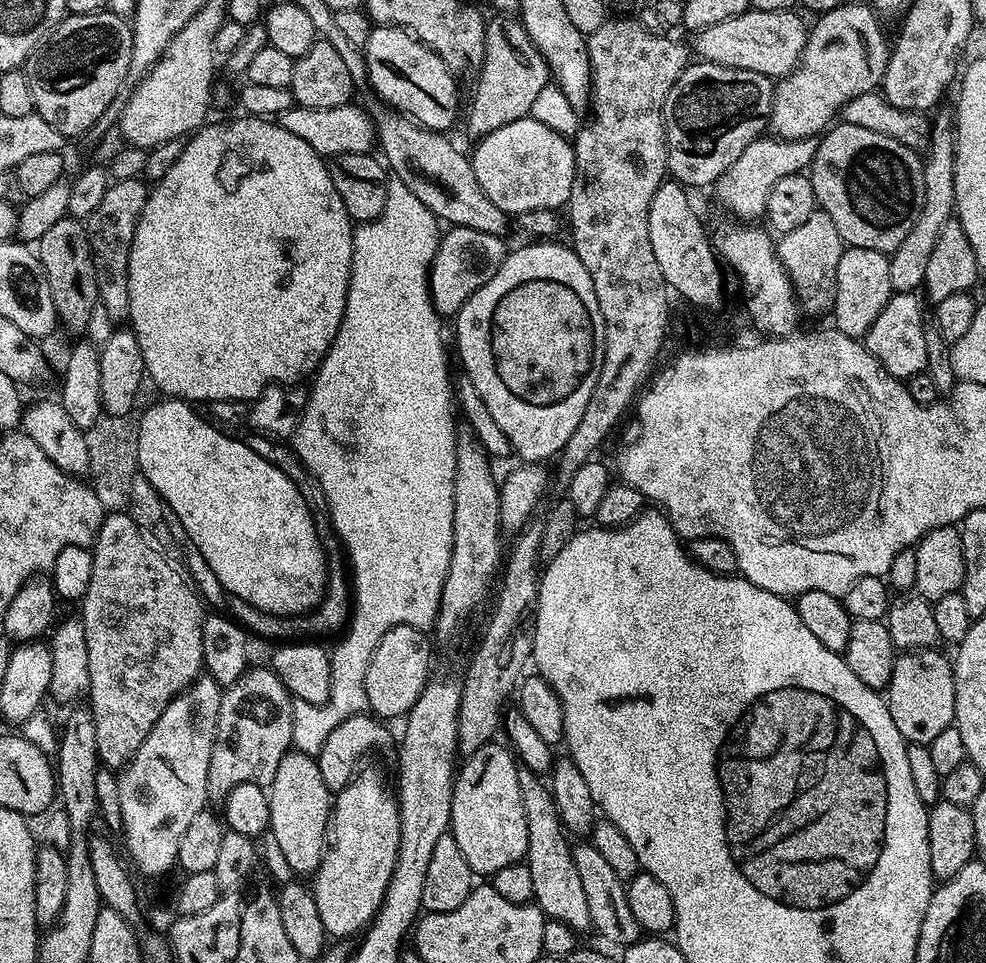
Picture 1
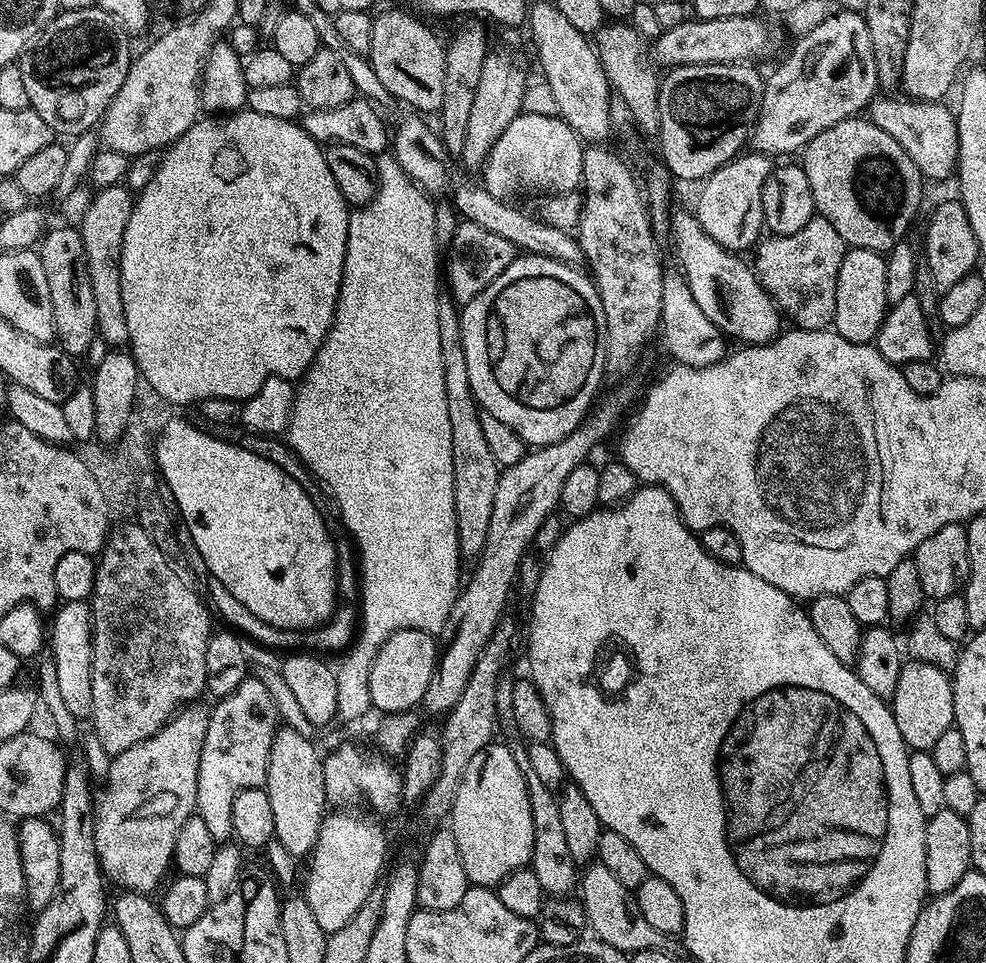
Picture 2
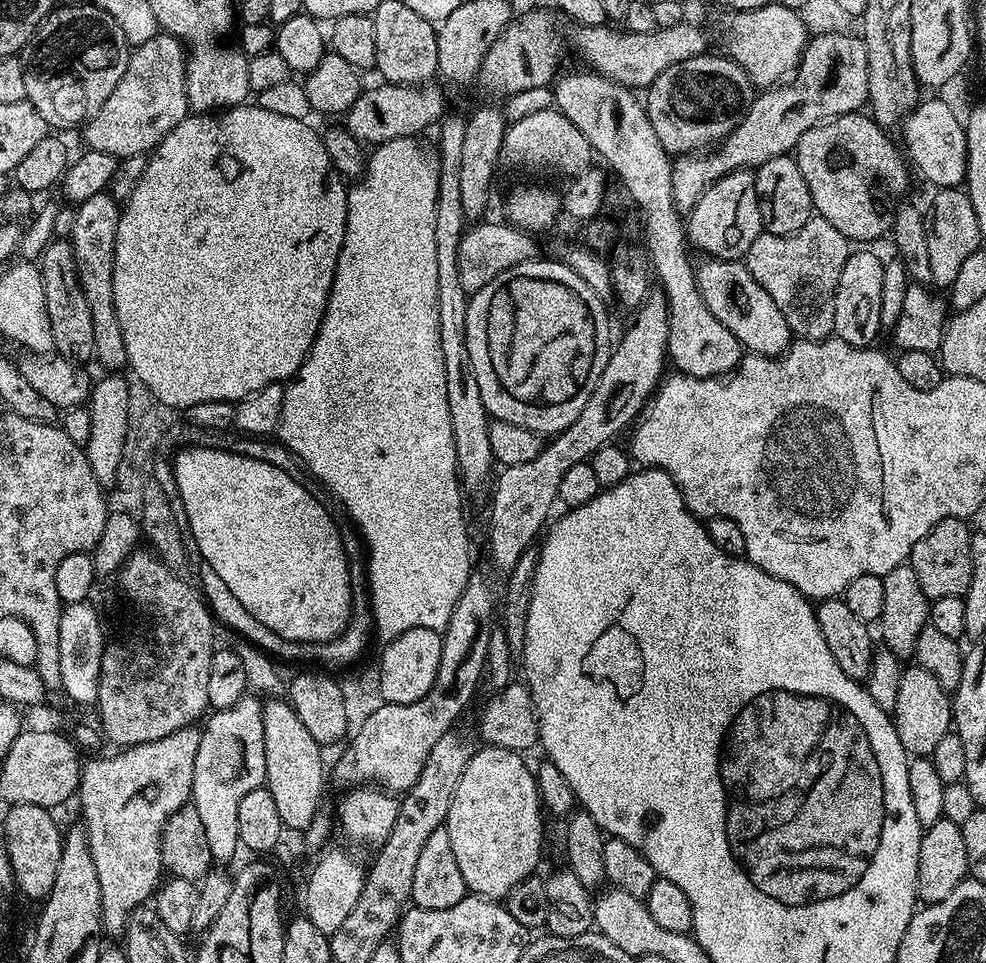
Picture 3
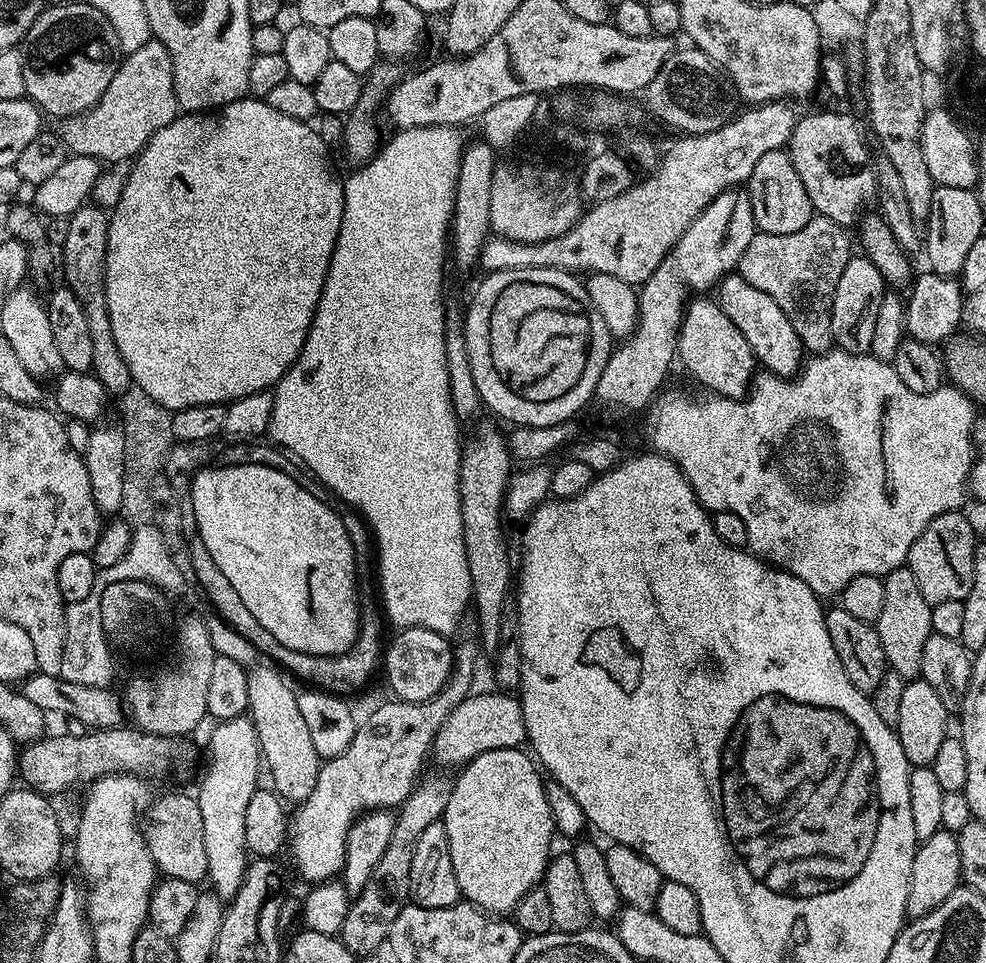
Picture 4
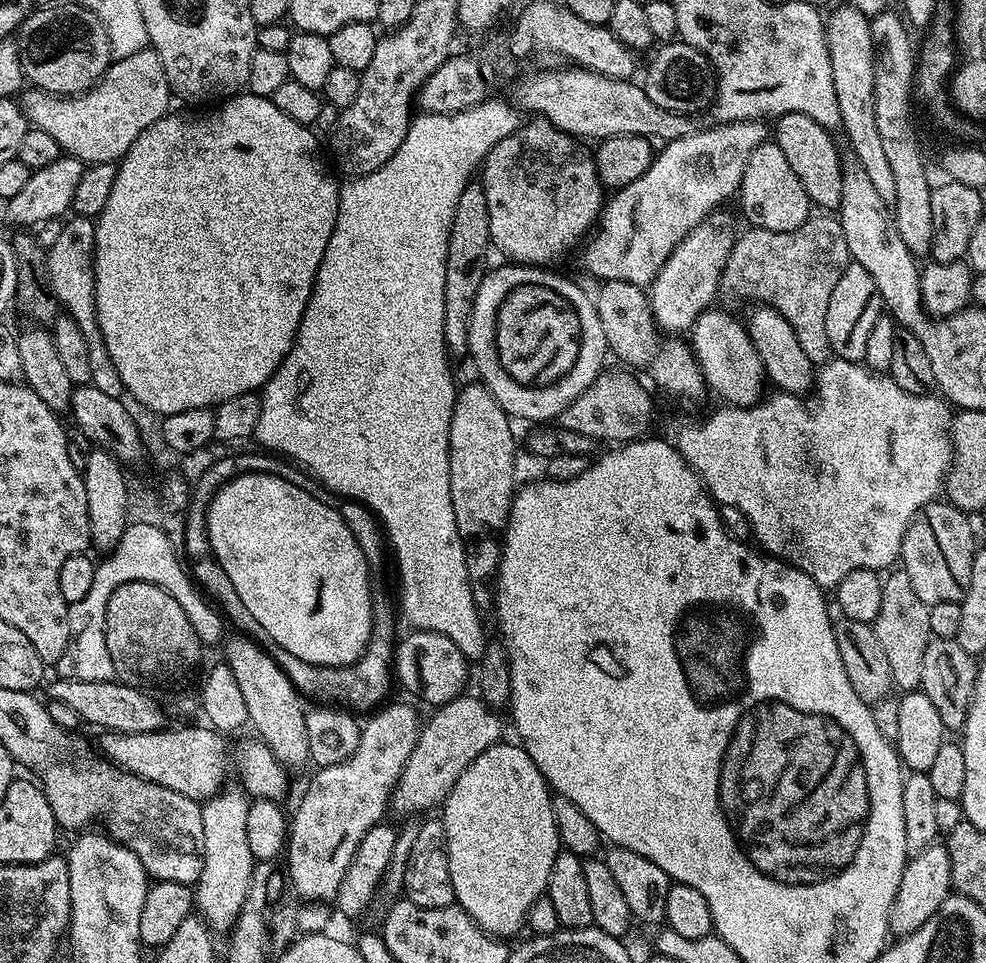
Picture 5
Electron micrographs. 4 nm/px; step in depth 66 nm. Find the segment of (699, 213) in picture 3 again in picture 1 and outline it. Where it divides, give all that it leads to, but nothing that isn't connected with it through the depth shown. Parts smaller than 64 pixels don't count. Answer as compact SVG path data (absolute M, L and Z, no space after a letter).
M765 134L760 139L750 142L742 155L716 180L714 191L724 208L733 212L735 219L740 222L759 221L766 213L766 202L770 198L770 190L778 178L786 178L786 174L804 172L809 167L816 153L817 141L809 138L806 140L781 140Z

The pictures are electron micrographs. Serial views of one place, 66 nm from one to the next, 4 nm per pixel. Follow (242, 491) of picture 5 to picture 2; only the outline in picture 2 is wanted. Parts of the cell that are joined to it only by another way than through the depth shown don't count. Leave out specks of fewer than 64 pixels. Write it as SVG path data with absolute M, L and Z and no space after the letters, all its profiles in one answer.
M165 419L163 427L160 428L154 440L154 457L159 479L171 490L176 508L191 536L191 547L196 547L197 554L204 559L204 564L208 567L209 572L207 575L211 579L222 582L222 586L226 586L226 590L230 590L230 594L234 594L234 598L238 598L238 602L242 602L242 606L246 606L246 610L250 610L250 614L262 618L262 622L275 628L311 630L331 620L332 613L335 612L338 603L336 591L337 541L332 540L331 534L328 533L328 524L324 521L323 514L316 509L315 502L312 501L314 499L313 493L298 486L294 482L294 478L290 478L290 474L286 474L286 470L282 470L265 456L259 456L256 452L246 450L243 443L231 444L216 439L209 435L203 427L195 428L194 425L187 424L184 420Z

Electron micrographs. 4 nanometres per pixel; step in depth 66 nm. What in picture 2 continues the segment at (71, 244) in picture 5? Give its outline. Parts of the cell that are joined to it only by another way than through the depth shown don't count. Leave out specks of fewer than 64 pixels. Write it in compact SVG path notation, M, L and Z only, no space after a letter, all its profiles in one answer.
M123 183L106 186L93 195L90 210L80 223L80 237L86 254L86 270L90 274L90 286L94 290L96 330L101 341L120 350L127 345L126 309L122 306L122 238L126 234L126 222L130 222L133 193Z

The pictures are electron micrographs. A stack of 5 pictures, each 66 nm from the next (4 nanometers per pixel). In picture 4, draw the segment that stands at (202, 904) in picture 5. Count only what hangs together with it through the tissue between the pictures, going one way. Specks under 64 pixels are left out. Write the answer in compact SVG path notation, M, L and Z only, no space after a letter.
M247 715L221 720L208 736L208 761L204 764L204 777L200 789L194 792L198 810L202 810L202 838L204 839L204 859L206 880L212 883L211 891L224 902L231 901L244 884L244 871L250 863L250 853L246 846L246 805L256 791L262 776L260 743L254 722Z

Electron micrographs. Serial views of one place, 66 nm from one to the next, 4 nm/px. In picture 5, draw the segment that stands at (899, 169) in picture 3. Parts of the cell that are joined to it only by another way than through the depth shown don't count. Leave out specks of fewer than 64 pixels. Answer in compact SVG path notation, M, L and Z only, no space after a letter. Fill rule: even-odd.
M787 112L774 120L774 143L782 154L786 154L786 162L798 174L798 182L806 190L809 201L816 204L820 210L836 210L840 207L840 195L842 194L842 155L836 149L836 140L829 129L823 128L801 112ZM776 124L776 128L775 128Z

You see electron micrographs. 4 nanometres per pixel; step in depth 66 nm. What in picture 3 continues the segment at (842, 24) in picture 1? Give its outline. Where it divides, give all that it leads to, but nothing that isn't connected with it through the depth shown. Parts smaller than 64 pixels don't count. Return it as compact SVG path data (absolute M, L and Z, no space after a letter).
M851 31L813 35L804 47L804 53L800 55L800 67L796 69L794 78L761 91L752 104L752 109L746 114L746 118L719 146L703 154L685 154L679 157L672 166L672 193L676 195L677 209L691 210L702 198L704 191L726 174L741 170L755 170L760 165L770 162L770 158L789 155L795 149L798 138L806 134L806 130L826 120L833 120L835 116L861 111L869 103L870 74L863 39L859 35L852 35Z

